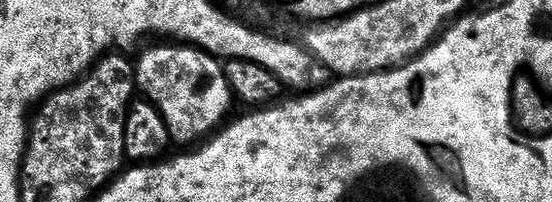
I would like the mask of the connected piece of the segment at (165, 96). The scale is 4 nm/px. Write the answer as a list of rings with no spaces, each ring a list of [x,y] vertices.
[[[188,43],[157,44],[161,45],[151,46],[141,58],[136,58],[135,85],[140,96],[163,115],[170,142],[189,147],[216,134],[230,120],[235,98],[227,83],[225,66],[218,58]]]

